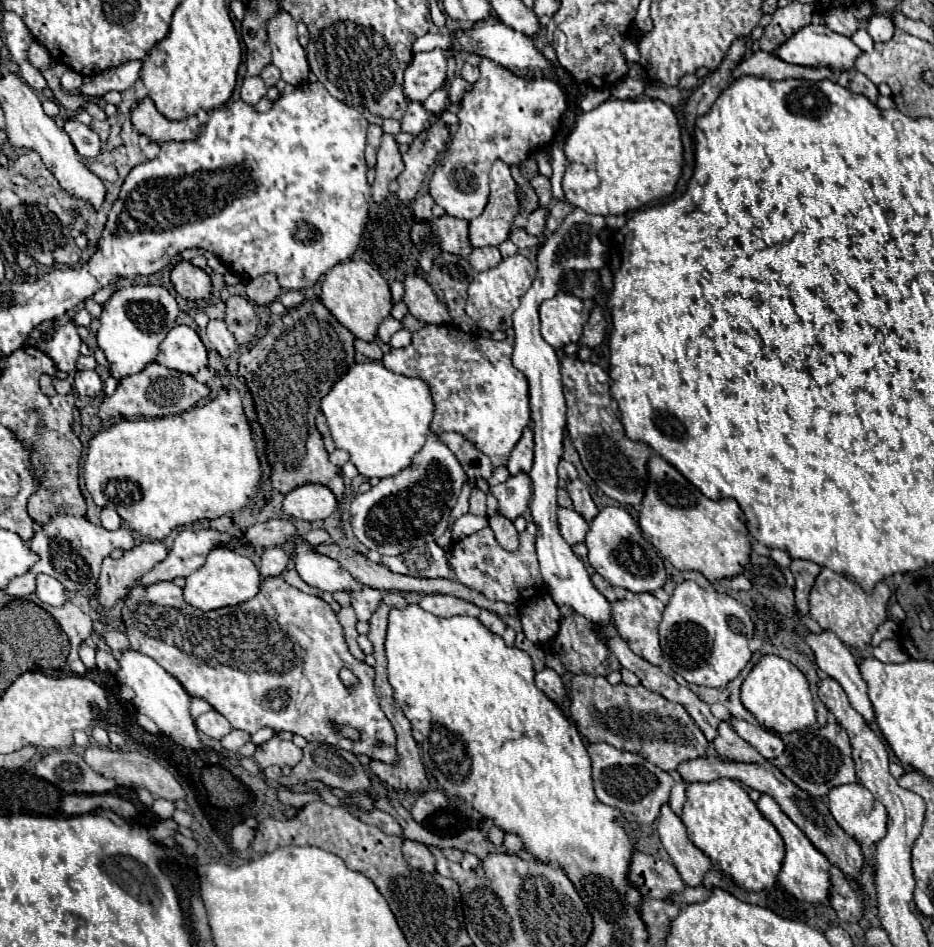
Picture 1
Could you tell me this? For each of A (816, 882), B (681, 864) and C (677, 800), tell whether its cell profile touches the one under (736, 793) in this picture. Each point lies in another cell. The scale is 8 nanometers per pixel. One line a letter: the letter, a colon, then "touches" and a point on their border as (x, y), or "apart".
A: touches (777, 833)
B: touches (695, 844)
C: touches (685, 800)

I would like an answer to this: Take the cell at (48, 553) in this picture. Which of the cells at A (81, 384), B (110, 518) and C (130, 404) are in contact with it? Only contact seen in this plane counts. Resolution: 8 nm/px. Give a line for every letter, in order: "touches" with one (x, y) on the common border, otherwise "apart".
A: apart
B: touches (112, 529)
C: apart

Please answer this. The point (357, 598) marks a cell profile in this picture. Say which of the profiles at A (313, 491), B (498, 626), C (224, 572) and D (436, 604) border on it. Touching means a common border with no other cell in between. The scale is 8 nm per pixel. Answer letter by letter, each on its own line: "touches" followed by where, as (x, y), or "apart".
A: apart
B: apart
C: apart
D: apart

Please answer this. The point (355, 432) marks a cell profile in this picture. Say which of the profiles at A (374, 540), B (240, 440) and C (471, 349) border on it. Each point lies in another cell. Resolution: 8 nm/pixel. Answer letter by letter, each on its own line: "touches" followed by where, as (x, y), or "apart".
A: touches (410, 461)
B: apart
C: touches (421, 379)

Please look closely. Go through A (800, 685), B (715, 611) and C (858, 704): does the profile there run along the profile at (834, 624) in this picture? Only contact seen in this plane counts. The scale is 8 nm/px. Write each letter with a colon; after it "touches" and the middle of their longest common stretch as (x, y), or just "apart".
A: apart
B: apart
C: touches (838, 638)

